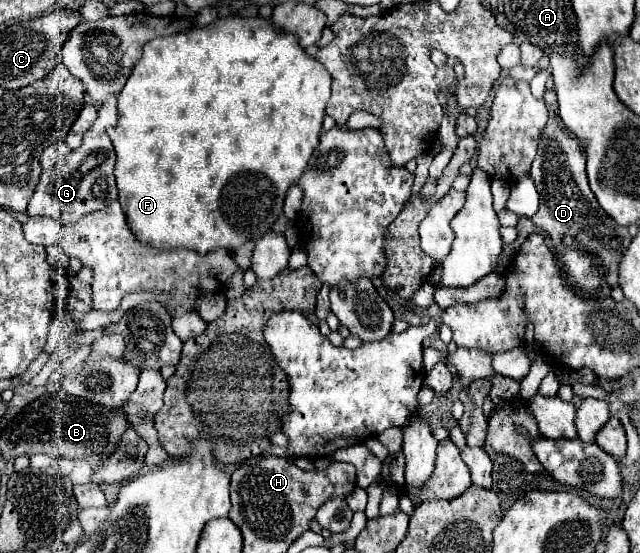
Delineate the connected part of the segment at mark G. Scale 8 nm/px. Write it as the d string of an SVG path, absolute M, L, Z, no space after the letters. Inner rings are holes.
M117 96L107 98L107 102L101 104L99 116L93 122L93 126L85 132L83 144L77 150L71 150L65 158L61 158L51 170L41 172L41 180L29 200L29 212L33 216L49 216L61 224L75 222L83 214L103 210L113 200L117 200L117 184L113 176L115 168L115 152L113 144L107 136L107 126L115 124L117 120ZM87 156L95 156L95 166L91 170L81 170Z

